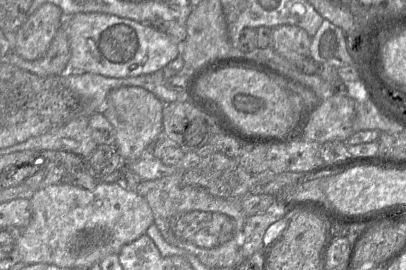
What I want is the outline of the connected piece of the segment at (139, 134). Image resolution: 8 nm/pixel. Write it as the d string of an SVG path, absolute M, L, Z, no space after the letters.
M122 86L110 91L102 107L102 114L114 127L115 146L123 161L140 159L144 150L163 134L163 107L164 103L156 95L141 87Z

